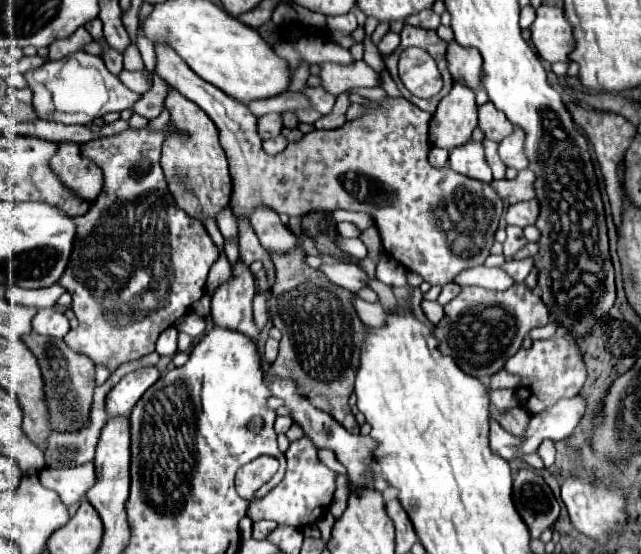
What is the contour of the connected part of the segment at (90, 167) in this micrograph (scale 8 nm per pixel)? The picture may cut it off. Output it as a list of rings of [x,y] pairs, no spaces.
[[[62,143],[58,153],[52,157],[50,167],[56,171],[62,183],[76,191],[82,199],[94,201],[104,185],[102,169],[92,159],[82,157],[80,143]]]

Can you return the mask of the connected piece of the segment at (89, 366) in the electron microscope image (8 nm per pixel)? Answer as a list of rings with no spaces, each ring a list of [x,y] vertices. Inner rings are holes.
[[[28,335],[26,337],[30,351],[38,359],[42,379],[44,379],[44,403],[48,409],[48,421],[52,431],[72,433],[80,431],[90,419],[92,395],[94,395],[94,363],[86,355],[72,353],[62,339],[50,339],[46,335]]]

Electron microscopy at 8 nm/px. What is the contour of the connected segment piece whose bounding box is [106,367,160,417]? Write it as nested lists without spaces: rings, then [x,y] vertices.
[[[144,367],[138,371],[128,373],[108,395],[106,395],[106,413],[114,415],[128,415],[136,401],[144,395],[148,387],[152,387],[160,377],[156,367]]]

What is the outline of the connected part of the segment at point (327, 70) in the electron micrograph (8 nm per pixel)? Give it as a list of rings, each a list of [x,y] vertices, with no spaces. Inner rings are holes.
[[[354,61],[354,63],[348,63],[348,65],[342,65],[342,63],[322,63],[322,71],[320,71],[320,77],[322,77],[322,87],[334,95],[340,95],[352,87],[380,87],[380,75],[366,63],[362,61]]]

